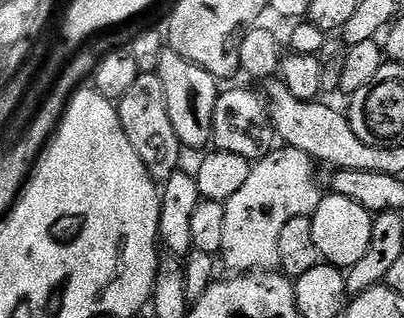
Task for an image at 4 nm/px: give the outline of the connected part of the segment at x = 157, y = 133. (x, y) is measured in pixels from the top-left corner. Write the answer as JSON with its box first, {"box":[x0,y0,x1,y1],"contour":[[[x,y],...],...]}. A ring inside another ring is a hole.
{"box":[116,72,183,183],"contour":[[[138,72],[135,83],[116,102],[119,123],[123,127],[123,135],[131,139],[131,147],[143,159],[143,167],[153,176],[154,181],[163,183],[171,179],[182,168],[181,153],[183,146],[179,135],[175,135],[175,126],[171,123],[171,115],[167,111],[167,94],[163,92],[163,79],[157,72]]]}

